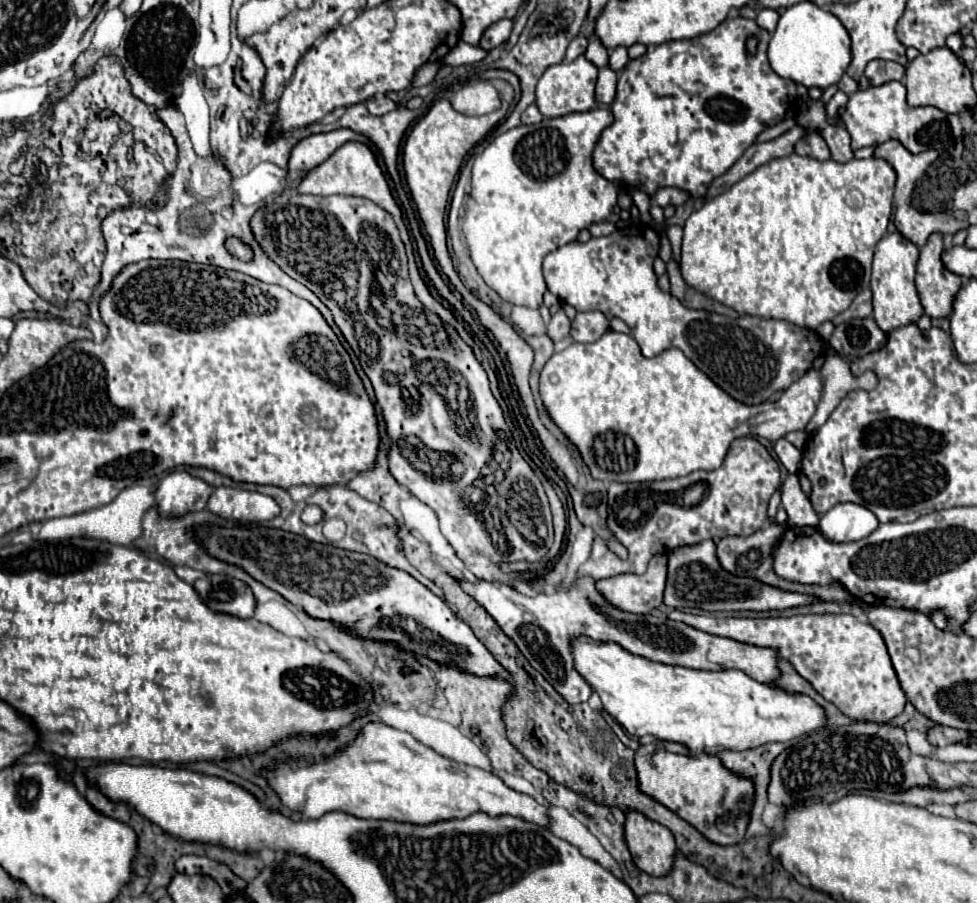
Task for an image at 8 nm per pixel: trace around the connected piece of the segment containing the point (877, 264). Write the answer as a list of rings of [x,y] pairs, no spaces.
[[[898,231],[884,235],[876,249],[872,261],[872,293],[874,293],[874,321],[882,331],[892,331],[896,327],[916,323],[924,313],[920,303],[914,275],[916,275],[916,261],[918,261],[918,247],[902,237]]]

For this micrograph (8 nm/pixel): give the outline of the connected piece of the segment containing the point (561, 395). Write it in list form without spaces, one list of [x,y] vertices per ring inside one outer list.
[[[606,331],[594,343],[570,343],[562,351],[554,353],[540,373],[540,399],[550,419],[568,437],[568,441],[580,451],[582,461],[588,465],[594,479],[616,481],[616,477],[602,471],[592,455],[594,439],[600,433],[622,433],[632,437],[636,445],[636,467],[630,471],[632,481],[658,481],[684,477],[696,469],[714,471],[722,465],[730,443],[738,437],[760,435],[770,441],[778,441],[790,431],[804,431],[822,395],[820,369],[806,371],[796,383],[792,383],[780,401],[762,405],[744,405],[724,393],[712,383],[680,349],[666,349],[660,355],[648,359],[640,353],[638,343],[632,335]]]

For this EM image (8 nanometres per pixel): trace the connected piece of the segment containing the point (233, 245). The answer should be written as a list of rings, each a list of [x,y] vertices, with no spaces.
[[[228,239],[226,241],[226,245],[228,245],[228,251],[230,251],[230,255],[234,255],[234,257],[238,257],[238,259],[244,259],[244,261],[248,261],[250,257],[252,257],[252,251],[250,251],[250,247],[246,247],[242,241],[238,241],[238,239]]]

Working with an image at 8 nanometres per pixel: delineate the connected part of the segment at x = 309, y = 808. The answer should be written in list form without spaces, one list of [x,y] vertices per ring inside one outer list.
[[[368,723],[350,747],[346,747],[342,753],[336,753],[328,761],[300,769],[292,769],[290,765],[278,765],[272,771],[264,771],[264,775],[274,791],[280,795],[282,803],[290,807],[294,815],[304,813],[310,819],[318,819],[330,811],[344,811],[360,819],[392,819],[412,825],[430,825],[434,821],[468,817],[470,813],[482,811],[490,817],[512,815],[548,827],[548,807],[540,805],[534,797],[510,789],[498,775],[490,771],[450,761],[448,757],[442,757],[440,753],[434,753],[430,747],[416,741],[410,733],[398,731],[384,723]]]

